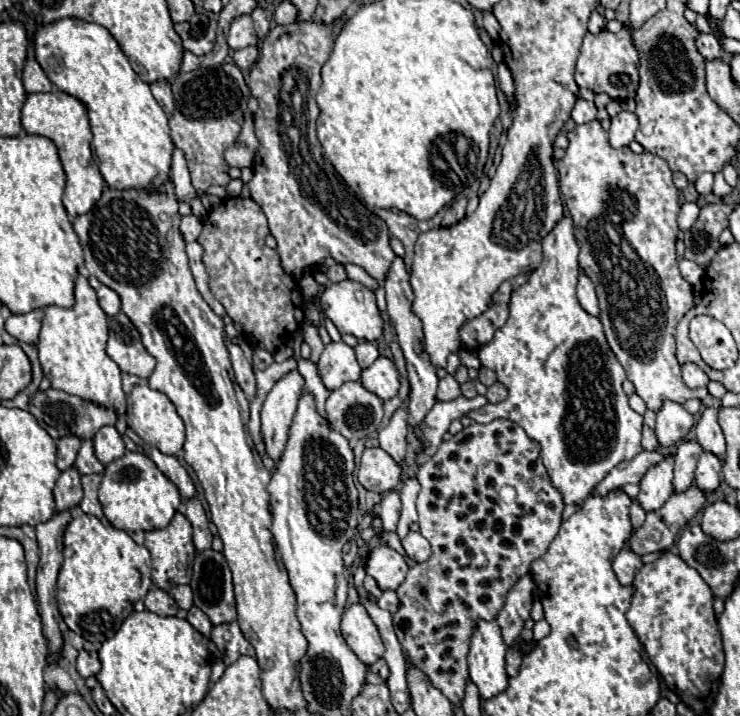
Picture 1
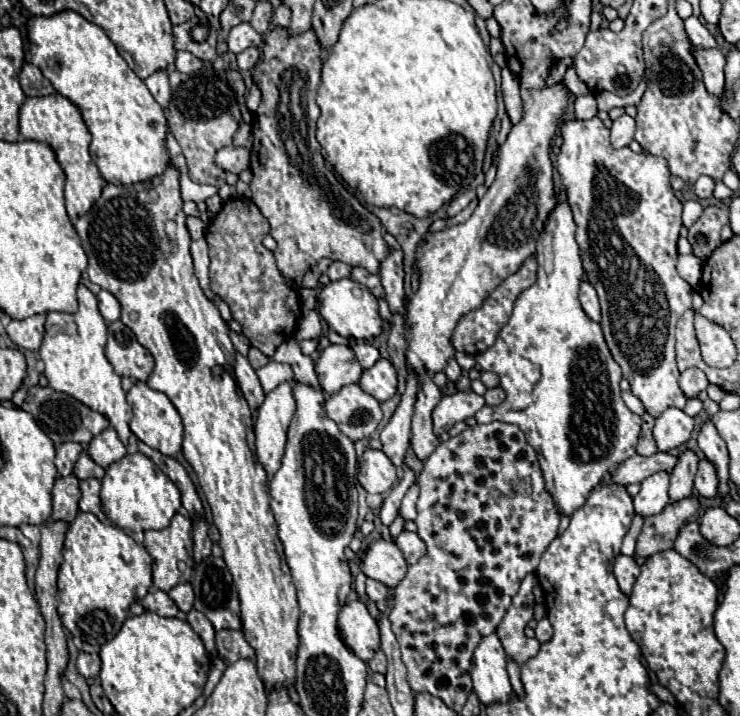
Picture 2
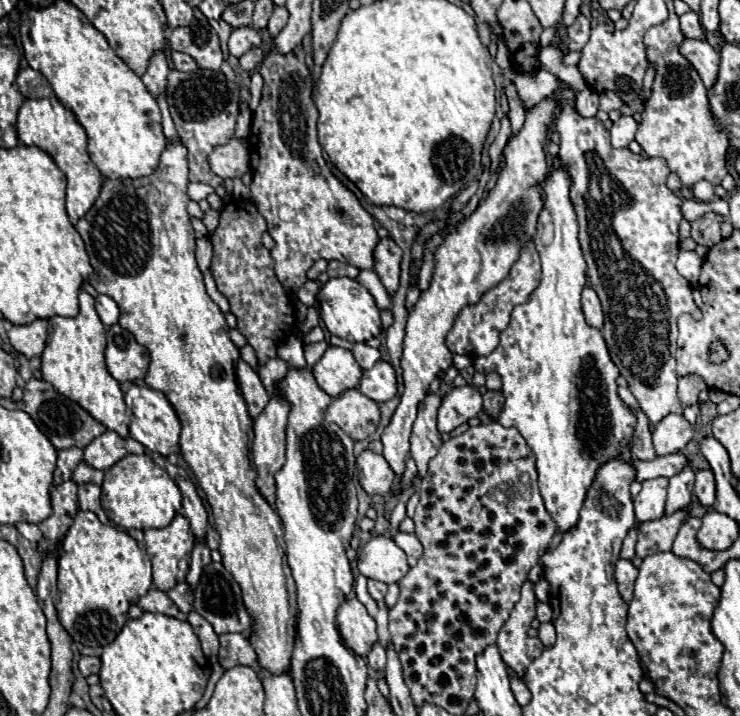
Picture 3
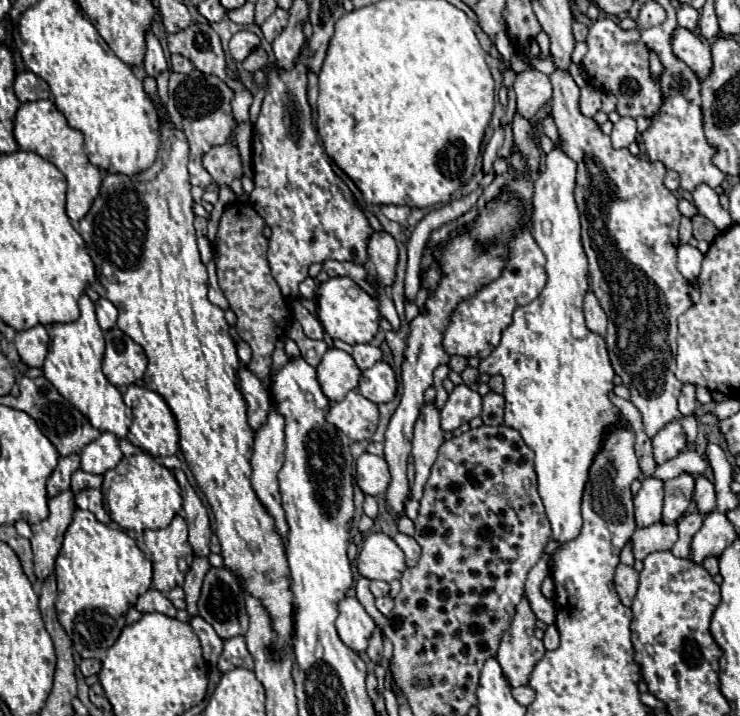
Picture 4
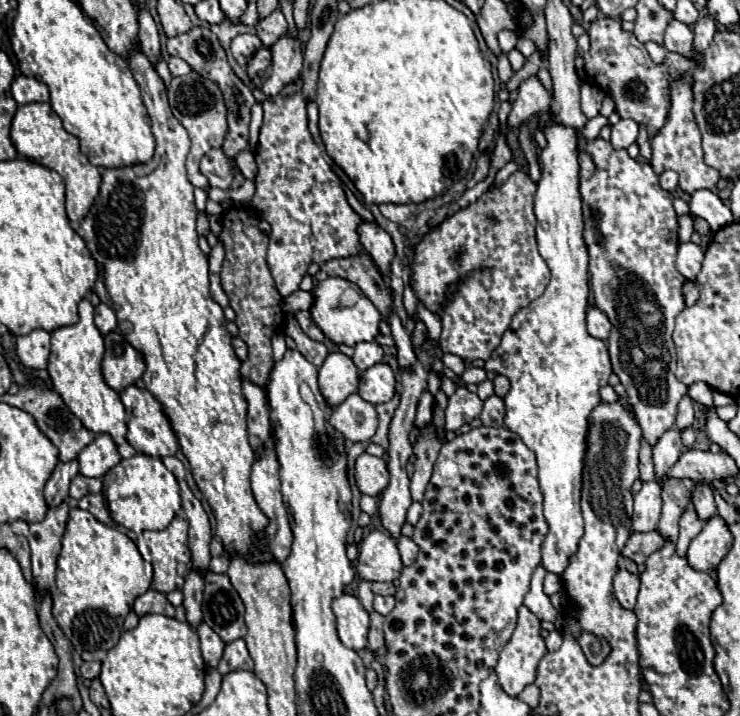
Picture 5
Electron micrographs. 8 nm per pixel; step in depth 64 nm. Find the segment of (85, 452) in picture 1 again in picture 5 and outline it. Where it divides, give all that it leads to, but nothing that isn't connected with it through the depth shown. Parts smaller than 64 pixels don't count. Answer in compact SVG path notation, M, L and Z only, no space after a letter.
M76 474L72 478L72 484L70 484L70 496L76 498L76 500L86 496L88 492L100 492L100 490L102 490L100 478L88 478L88 476L82 476L82 474Z

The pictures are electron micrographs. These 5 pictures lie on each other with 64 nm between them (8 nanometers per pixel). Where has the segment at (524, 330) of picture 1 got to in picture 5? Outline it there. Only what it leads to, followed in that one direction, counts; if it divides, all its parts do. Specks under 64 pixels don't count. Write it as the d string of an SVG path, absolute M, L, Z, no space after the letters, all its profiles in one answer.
M552 120L552 126L544 130L548 146L540 152L542 178L538 182L534 198L536 214L536 238L538 250L550 268L550 282L540 298L530 302L526 308L520 308L512 324L502 336L500 346L492 352L486 362L488 372L502 374L510 380L510 390L504 396L506 418L504 424L516 432L522 442L536 452L538 460L538 480L540 492L544 496L544 516L550 524L548 536L542 544L542 564L548 572L560 576L568 566L568 556L576 552L576 544L584 534L584 520L580 512L580 490L582 490L582 470L586 460L586 438L590 432L590 412L602 404L600 388L608 384L612 374L608 348L604 340L598 340L588 334L584 324L584 308L588 308L588 250L582 238L582 200L578 190L578 156L576 156L576 130L564 128Z

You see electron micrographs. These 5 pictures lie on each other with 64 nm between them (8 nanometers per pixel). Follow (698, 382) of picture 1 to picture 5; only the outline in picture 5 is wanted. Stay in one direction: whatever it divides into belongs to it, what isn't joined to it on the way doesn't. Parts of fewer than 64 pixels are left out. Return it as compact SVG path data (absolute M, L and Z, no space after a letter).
M686 394L680 404L678 404L678 416L676 416L676 428L684 430L686 426L690 426L694 422L694 404L692 398Z

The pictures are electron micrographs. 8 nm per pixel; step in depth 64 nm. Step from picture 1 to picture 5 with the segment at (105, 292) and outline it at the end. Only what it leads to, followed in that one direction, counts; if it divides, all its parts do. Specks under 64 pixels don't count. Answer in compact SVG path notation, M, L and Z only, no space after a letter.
M100 302L100 304L96 306L94 322L96 322L96 326L98 326L98 330L100 330L102 334L108 334L108 332L112 332L112 330L116 328L116 314L114 314L114 310L112 310L108 304Z

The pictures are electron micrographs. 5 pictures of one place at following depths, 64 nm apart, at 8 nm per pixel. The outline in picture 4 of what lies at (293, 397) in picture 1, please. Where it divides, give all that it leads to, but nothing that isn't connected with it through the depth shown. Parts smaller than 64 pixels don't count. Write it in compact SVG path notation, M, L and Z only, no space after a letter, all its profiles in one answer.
M276 406L270 408L266 422L256 430L254 438L254 450L252 450L252 486L260 498L260 502L268 508L270 516L276 520L276 530L284 536L284 512L280 512L280 492L276 488L276 476L284 464L284 416L276 410Z

